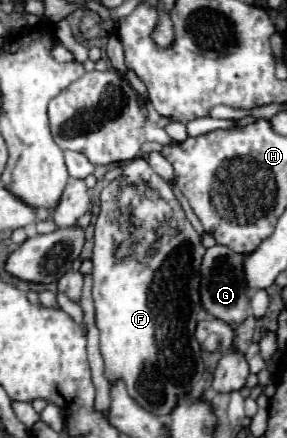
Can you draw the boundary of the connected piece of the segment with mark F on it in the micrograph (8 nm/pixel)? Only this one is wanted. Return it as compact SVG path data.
M142 157L128 161L128 165L124 165L126 175L114 179L112 183L108 183L108 187L100 193L100 215L96 221L96 231L94 231L94 255L92 255L92 277L94 277L94 289L92 289L92 297L94 297L94 307L96 307L96 327L100 329L100 353L104 359L104 375L108 379L110 385L114 385L116 381L124 381L128 395L138 401L144 409L152 411L154 415L160 417L168 417L174 407L178 405L180 397L184 397L186 393L192 391L196 381L202 381L204 377L204 359L202 359L202 351L200 345L196 341L196 323L198 323L198 311L202 311L200 305L200 265L202 265L202 257L206 253L206 247L200 243L200 233L190 225L190 221L184 215L184 209L180 205L180 201L176 199L176 195L172 193L172 187L168 181L162 181L162 177L158 177L154 173L154 169L150 167L150 163Z

